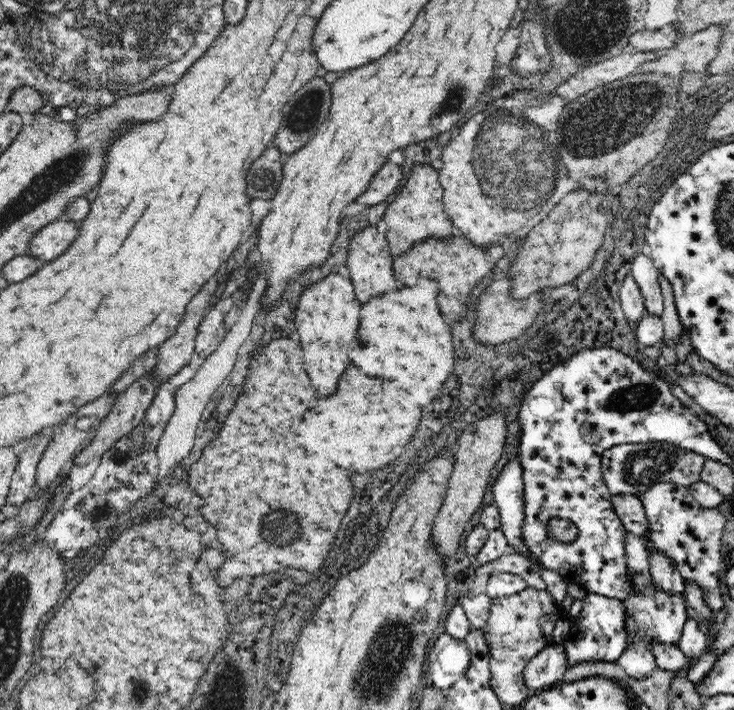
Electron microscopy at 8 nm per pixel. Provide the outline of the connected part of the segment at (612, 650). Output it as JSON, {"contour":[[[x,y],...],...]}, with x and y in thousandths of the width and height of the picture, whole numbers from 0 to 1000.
{"contour":[[[807,834],[794,842],[790,866],[778,876],[775,893],[766,901],[774,939],[796,931],[842,931],[845,921],[853,915],[856,892],[853,892],[853,859],[847,845],[817,839]]]}

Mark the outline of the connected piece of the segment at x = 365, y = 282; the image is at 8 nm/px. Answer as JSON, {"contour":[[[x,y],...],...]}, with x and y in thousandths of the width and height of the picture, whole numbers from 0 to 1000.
{"contour":[[[499,318],[493,324],[482,327],[477,338],[477,352],[473,361],[469,383],[477,390],[482,401],[485,420],[490,425],[504,425],[510,417],[526,414],[529,408],[542,408],[542,393],[537,390],[535,358],[523,330],[519,330],[510,318]]]}

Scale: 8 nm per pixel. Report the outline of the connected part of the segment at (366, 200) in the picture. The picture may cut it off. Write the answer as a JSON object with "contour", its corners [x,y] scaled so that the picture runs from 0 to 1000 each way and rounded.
{"contour":[[[525,230],[504,254],[504,262],[499,265],[499,270],[493,276],[488,276],[482,285],[501,289],[523,285],[527,276],[542,268],[548,254],[550,254],[548,235],[535,230]]]}

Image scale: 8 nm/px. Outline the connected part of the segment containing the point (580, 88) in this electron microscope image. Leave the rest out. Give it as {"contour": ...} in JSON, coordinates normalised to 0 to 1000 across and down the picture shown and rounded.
{"contour":[[[895,72],[850,73],[845,79],[815,87],[804,96],[796,96],[790,104],[779,107],[774,115],[763,118],[763,132],[768,138],[785,138],[823,118],[849,111],[869,100],[869,93],[896,82]]]}

